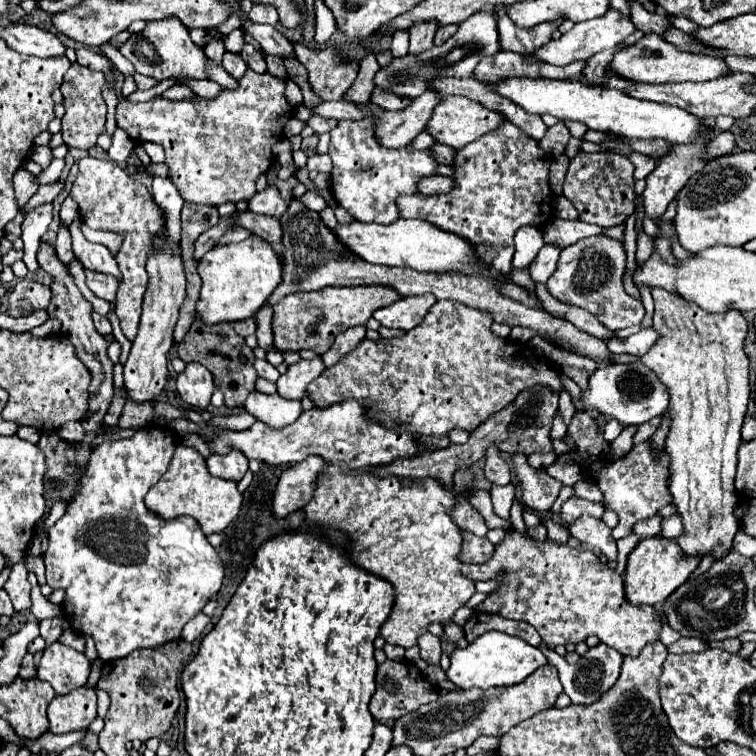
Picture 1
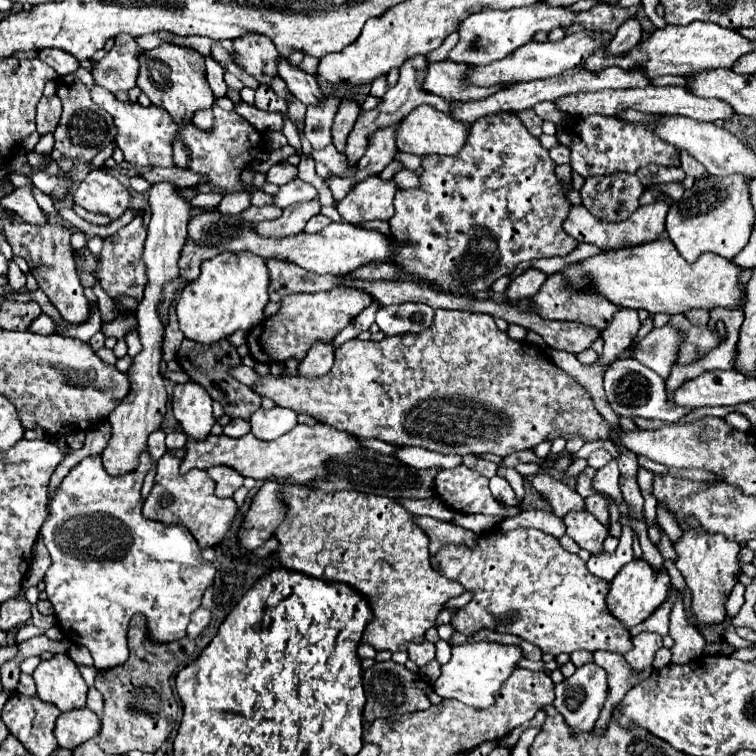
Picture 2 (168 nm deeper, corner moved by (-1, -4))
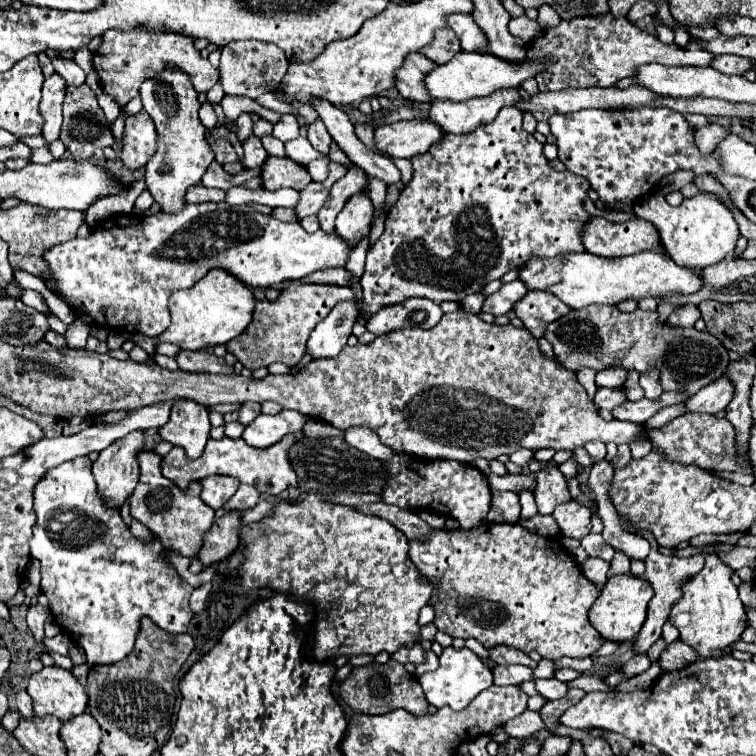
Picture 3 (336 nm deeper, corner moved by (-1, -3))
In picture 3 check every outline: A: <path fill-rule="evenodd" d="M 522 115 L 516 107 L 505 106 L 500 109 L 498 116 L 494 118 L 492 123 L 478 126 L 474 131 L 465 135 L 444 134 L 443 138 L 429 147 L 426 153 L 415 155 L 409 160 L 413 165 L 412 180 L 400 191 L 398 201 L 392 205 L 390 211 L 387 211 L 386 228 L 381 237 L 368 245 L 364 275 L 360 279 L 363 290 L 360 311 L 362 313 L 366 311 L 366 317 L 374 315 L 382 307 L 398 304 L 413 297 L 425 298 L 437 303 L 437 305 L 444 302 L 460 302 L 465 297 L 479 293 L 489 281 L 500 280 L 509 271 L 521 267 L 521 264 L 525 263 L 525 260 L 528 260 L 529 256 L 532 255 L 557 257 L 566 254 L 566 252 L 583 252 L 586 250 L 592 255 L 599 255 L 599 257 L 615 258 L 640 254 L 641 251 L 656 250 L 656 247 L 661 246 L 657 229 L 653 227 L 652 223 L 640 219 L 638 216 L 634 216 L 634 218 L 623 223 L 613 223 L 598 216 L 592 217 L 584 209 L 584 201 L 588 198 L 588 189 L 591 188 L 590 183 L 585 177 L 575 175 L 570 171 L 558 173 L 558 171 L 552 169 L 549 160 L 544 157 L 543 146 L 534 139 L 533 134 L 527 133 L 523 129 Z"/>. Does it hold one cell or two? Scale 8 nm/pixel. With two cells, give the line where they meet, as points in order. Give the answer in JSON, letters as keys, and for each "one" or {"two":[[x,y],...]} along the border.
{"A":{"two":[[592,217],[583,226],[581,233],[581,240],[585,249]]}}

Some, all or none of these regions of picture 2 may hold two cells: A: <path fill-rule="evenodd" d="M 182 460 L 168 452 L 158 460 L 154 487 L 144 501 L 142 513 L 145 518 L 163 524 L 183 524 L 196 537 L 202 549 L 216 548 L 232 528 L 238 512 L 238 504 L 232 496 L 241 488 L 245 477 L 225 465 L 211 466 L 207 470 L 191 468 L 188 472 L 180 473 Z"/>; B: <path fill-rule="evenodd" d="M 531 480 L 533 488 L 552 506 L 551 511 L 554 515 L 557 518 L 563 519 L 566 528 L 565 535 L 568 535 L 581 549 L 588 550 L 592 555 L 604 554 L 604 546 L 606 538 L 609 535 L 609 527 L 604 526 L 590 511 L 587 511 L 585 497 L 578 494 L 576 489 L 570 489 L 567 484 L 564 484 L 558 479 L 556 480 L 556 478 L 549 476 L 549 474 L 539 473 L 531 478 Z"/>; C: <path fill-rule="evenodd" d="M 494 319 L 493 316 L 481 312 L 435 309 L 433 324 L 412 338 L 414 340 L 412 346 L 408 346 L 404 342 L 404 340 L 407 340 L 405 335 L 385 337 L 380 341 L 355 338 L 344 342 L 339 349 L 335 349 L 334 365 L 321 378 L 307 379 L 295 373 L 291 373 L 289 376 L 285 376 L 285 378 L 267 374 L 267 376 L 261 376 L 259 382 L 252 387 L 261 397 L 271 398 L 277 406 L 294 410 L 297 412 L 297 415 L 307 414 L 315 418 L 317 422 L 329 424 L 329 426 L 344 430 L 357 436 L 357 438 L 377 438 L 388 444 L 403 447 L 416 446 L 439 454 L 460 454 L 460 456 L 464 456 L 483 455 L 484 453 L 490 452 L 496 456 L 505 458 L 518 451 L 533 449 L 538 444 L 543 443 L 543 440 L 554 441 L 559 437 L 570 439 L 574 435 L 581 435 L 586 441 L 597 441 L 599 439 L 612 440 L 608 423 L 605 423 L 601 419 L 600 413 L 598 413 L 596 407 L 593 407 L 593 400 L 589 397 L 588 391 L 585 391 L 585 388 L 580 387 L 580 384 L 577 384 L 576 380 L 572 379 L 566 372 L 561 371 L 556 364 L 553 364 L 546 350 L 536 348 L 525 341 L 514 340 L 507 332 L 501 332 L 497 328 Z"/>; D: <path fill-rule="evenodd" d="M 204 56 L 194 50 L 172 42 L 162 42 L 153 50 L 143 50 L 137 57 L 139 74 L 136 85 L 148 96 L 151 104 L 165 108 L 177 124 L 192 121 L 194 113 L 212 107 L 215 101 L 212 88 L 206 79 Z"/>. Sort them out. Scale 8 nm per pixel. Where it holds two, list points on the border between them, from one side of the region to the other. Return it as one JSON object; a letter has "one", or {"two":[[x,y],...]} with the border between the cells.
{"A":{"two":[[207,470],[207,474],[215,483],[214,492],[219,497],[231,497]]},"B":{"two":[[586,510],[569,511],[562,518]]},"C":"one","D":"one"}

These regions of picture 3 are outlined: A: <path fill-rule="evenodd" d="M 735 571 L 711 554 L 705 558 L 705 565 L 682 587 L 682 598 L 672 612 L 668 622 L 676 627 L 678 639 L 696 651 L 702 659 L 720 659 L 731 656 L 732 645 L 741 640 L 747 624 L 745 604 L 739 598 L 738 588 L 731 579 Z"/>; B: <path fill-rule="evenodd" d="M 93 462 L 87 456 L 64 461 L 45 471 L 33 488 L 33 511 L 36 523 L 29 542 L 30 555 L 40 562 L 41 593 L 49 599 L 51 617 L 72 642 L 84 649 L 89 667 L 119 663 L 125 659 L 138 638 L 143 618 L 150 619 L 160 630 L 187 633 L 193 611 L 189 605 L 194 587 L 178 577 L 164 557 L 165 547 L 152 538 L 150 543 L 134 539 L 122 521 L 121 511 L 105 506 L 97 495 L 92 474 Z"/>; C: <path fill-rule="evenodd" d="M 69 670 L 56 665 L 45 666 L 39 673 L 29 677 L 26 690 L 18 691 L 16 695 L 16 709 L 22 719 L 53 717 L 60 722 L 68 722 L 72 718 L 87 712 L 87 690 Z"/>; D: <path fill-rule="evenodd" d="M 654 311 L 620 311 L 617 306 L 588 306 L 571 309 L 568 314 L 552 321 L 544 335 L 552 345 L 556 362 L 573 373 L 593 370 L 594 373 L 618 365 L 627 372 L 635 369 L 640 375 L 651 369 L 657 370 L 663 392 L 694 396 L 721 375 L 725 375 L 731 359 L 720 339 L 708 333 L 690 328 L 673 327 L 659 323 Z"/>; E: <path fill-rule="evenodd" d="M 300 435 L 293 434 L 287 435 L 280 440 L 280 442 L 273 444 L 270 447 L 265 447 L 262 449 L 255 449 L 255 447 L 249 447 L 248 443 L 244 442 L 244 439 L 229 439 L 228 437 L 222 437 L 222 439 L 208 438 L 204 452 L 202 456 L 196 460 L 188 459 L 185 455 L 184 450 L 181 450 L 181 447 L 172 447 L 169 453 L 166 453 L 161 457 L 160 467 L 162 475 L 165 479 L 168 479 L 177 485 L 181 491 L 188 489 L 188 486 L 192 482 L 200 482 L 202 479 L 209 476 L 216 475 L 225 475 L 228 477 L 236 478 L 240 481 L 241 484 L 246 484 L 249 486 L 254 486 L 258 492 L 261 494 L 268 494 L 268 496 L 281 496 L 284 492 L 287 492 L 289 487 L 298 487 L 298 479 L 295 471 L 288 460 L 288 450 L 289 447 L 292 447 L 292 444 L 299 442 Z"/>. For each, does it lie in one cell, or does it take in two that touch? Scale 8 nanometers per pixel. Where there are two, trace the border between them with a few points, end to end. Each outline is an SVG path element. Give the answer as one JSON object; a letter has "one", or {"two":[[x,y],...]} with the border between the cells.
{"A":"one","B":"one","C":{"two":[[26,690],[31,699],[32,714],[34,716]]},"D":"one","E":"one"}

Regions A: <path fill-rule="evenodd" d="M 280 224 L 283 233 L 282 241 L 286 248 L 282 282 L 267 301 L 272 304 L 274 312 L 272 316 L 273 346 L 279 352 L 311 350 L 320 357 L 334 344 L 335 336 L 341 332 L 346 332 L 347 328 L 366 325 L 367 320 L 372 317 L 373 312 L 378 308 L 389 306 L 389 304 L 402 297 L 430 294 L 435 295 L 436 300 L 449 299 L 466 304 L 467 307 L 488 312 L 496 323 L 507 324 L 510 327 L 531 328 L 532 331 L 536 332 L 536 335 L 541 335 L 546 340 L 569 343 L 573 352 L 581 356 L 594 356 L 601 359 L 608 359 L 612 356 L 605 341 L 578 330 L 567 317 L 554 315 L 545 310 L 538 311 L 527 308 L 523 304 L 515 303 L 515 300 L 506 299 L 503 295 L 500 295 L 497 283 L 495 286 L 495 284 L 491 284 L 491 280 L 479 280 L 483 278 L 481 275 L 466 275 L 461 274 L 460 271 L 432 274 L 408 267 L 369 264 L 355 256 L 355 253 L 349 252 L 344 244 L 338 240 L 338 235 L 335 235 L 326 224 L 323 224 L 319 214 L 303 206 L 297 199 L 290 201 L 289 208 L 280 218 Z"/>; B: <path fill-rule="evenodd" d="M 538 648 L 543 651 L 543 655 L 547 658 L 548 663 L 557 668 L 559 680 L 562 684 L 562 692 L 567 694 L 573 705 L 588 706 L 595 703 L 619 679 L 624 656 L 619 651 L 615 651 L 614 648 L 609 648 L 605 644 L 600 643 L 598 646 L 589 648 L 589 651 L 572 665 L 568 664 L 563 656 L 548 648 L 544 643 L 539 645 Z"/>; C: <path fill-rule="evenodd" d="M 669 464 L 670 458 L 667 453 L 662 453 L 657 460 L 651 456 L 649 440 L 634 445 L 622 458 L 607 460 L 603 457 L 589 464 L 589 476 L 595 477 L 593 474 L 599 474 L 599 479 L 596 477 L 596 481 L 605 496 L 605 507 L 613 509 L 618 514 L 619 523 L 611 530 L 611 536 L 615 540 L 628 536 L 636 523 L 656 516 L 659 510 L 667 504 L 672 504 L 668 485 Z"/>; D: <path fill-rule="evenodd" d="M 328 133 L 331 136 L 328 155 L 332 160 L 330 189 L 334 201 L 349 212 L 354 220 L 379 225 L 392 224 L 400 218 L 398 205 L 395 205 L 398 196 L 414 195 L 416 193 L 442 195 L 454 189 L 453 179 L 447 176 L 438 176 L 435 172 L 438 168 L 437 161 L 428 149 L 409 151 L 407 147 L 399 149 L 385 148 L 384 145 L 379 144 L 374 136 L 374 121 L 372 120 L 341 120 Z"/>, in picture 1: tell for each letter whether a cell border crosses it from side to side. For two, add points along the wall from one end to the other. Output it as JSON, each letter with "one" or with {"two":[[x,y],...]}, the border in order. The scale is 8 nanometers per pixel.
{"A":{"two":[[401,297],[386,285],[326,286],[287,294],[272,305]]},"B":"one","C":"one","D":{"two":[[436,173],[425,175],[417,183],[418,192]]}}

